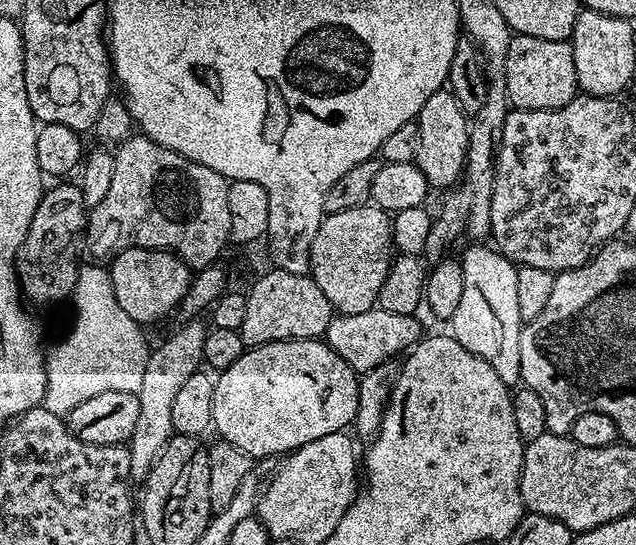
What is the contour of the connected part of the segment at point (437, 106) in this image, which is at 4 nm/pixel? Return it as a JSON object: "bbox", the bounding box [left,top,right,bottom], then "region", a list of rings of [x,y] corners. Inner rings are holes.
{"bbox":[416,87,470,191],"region":[[[446,87],[437,89],[428,95],[428,99],[424,99],[424,107],[420,107],[416,120],[420,127],[420,151],[416,162],[419,171],[430,184],[431,190],[446,191],[457,186],[466,167],[470,121],[456,101],[456,95]]]}

